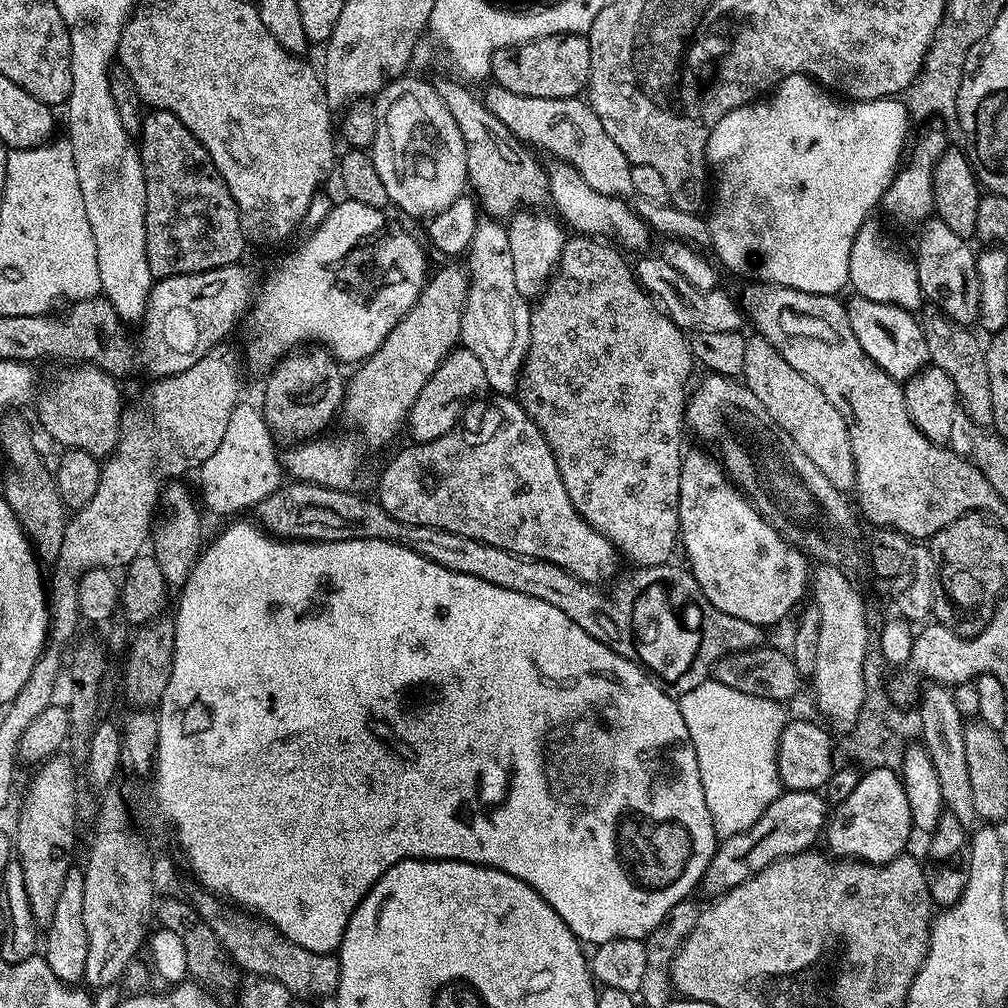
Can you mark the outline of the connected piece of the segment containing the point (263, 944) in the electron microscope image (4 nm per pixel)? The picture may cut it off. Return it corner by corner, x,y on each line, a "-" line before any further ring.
200,895
204,896
194,900
194,907
210,930
214,930
218,942
237,969
244,971
245,968
245,973
278,982
296,998
305,996
308,1000
316,1000
319,996
331,997
335,993
340,985
340,962
333,953
306,950
281,936
271,924
261,922
211,895

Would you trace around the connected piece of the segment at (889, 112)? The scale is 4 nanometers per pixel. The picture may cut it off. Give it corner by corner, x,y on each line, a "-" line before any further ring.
796,72
793,76
781,80
763,98
730,110
726,118
722,118
714,125
710,138
706,142
706,159
709,169
714,173
714,196
716,192
712,213
707,213
706,216
708,239
710,248
716,251
715,259
721,265
724,263
730,271
737,272
740,276
748,276
744,278
755,277
757,281
768,286
793,288
810,294
826,294
827,296
836,296
843,288
847,289
849,287
850,248
859,228
873,215
872,211
875,208
877,211
878,205
883,201
884,191
890,186
890,182
901,167
902,157
905,155
904,139
908,136
908,120
910,121
910,113
903,99
885,98
845,102
817,84
811,76
806,76
802,72

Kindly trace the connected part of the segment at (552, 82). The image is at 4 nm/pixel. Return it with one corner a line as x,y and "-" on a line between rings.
559,32
525,44
498,50
492,59
491,79
506,90
530,98
576,98
587,89
590,74
590,46
583,35

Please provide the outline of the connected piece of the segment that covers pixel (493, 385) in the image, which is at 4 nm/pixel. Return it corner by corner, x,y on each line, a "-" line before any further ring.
484,218
477,223
467,260
468,297
462,314
460,344
482,362
488,388
493,393
515,393
522,380
524,360
528,357
532,308
529,301
518,294
508,230
499,219

